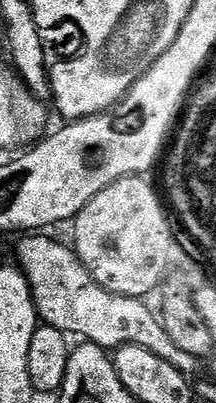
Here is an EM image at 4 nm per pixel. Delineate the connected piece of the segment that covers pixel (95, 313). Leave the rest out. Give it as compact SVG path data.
M28 234L23 237L24 240L16 248L16 260L24 277L28 279L28 284L32 287L32 300L36 304L37 317L47 327L56 328L59 332L80 336L81 341L89 344L96 344L105 350L115 350L122 348L127 344L142 346L142 350L150 350L150 354L158 354L170 366L185 374L192 374L198 364L197 357L186 354L186 350L178 350L178 346L170 338L170 334L164 329L163 323L147 308L143 299L134 296L123 296L107 292L106 289L98 286L89 275L83 262L76 257L75 251L64 244L59 244L56 240L51 240L48 234Z

